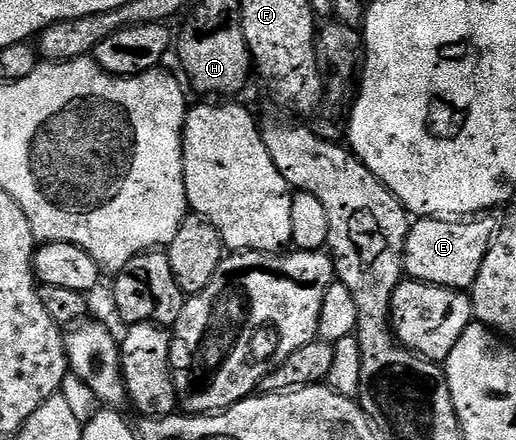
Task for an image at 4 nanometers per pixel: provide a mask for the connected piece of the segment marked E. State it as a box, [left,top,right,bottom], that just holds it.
[404,218,498,289]

